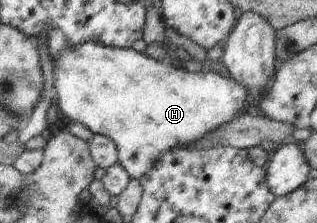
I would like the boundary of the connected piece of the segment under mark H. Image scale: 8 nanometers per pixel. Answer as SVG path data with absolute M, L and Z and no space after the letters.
M84 42L77 46L68 46L64 50L58 51L53 62L54 79L54 102L57 103L62 118L69 123L82 123L94 134L102 134L109 137L117 147L117 156L119 164L126 170L126 173L132 180L139 180L153 165L160 159L160 156L167 151L184 148L190 144L196 143L208 132L230 123L239 113L246 110L247 89L232 78L226 78L214 70L201 70L199 72L190 72L184 68L178 68L172 65L169 60L160 61L148 57L143 52L137 52L133 48L113 48L102 45L98 42Z

